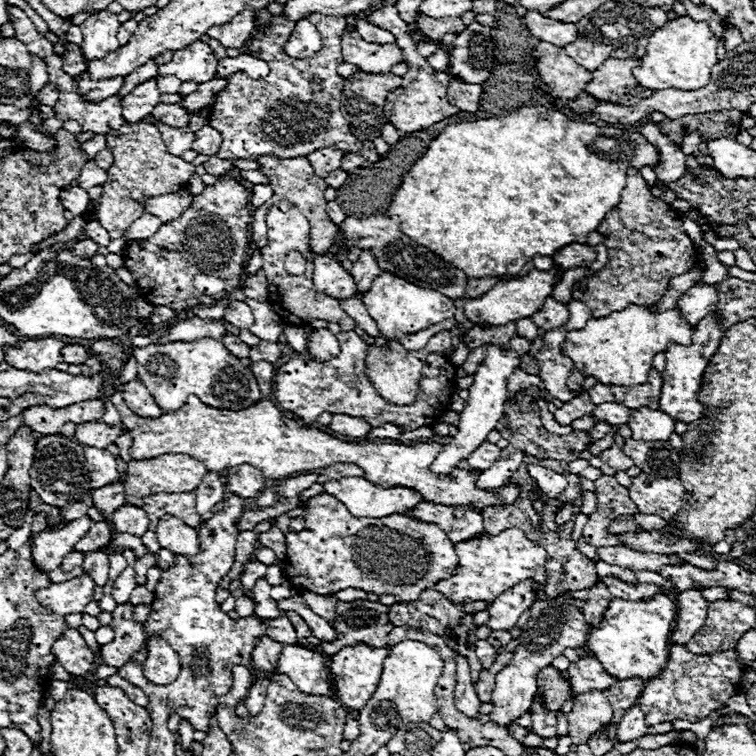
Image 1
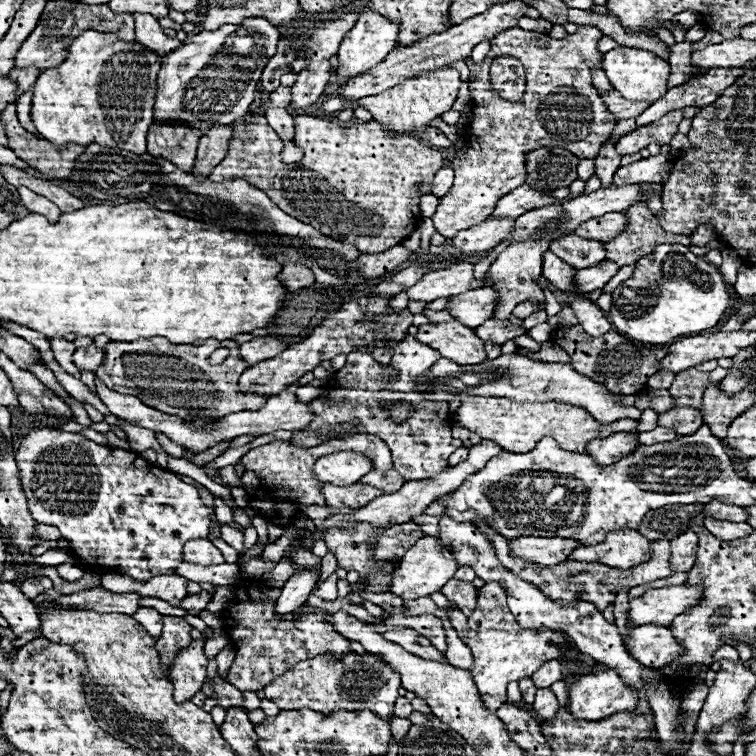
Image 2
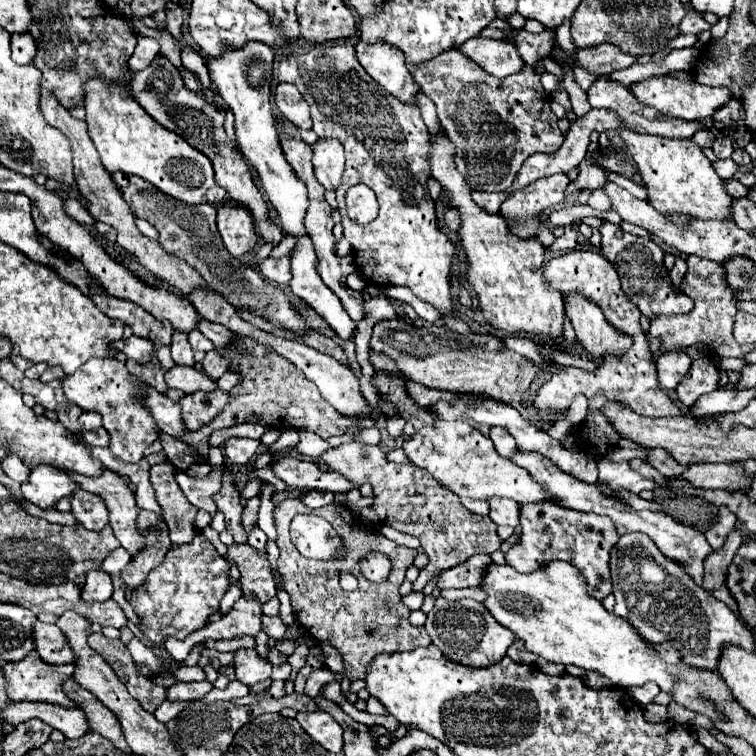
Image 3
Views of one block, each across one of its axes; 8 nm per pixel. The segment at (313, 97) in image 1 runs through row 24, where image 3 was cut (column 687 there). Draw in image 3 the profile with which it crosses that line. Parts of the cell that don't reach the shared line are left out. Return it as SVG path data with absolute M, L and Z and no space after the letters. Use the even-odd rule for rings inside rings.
M688 256L686 262L688 262L688 272L680 282L680 290L692 296L694 310L682 316L654 316L654 320L650 322L650 334L660 338L664 348L694 346L702 342L708 346L712 356L716 354L720 358L744 358L746 352L742 352L742 346L734 342L732 336L736 300L734 300L734 290L728 286L724 278L724 266L698 256Z

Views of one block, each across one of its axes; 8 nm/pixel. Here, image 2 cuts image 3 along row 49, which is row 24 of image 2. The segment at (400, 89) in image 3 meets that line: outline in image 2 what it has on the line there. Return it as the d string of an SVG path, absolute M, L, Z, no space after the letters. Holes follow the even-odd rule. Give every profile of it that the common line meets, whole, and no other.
M362 8L364 12L360 14L358 22L354 24L354 28L348 32L348 36L342 40L340 44L340 52L338 52L338 68L336 68L336 76L342 82L348 82L364 72L370 72L376 64L380 64L388 52L392 52L396 48L396 40L398 40L398 24L392 20L382 18L380 14L372 12L370 8Z

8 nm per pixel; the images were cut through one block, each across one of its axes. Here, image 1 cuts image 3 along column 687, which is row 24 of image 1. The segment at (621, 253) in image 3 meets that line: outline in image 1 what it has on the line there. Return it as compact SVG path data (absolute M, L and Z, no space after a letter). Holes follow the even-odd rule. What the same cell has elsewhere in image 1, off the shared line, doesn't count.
M306 18L298 20L294 32L286 42L286 54L292 58L304 58L304 56L312 56L320 48L322 48L322 40L314 24L310 24Z

